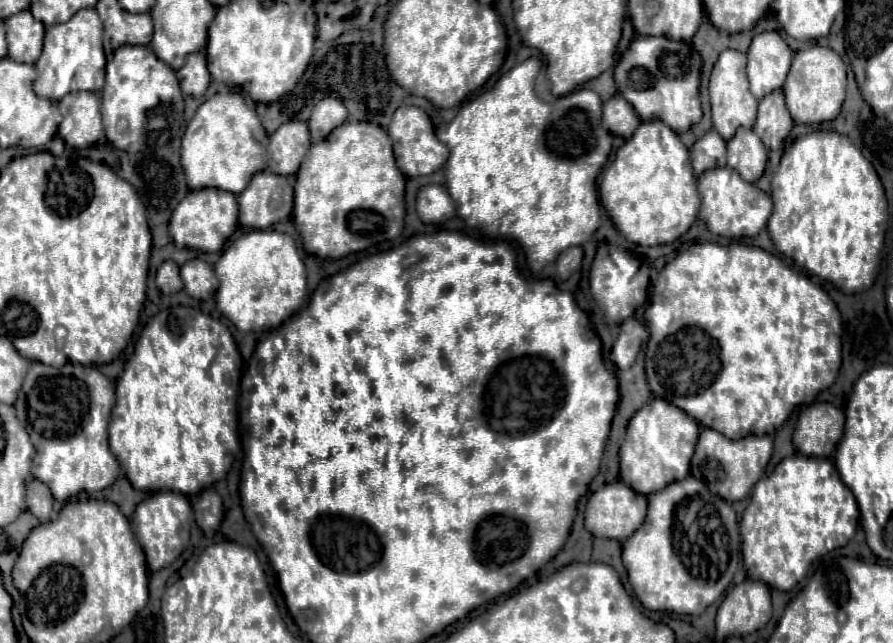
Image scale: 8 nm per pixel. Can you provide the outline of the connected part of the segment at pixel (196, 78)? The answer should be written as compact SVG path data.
M190 54L186 58L186 64L176 70L180 88L184 94L190 96L202 96L210 84L210 72L206 68L206 56L204 54Z

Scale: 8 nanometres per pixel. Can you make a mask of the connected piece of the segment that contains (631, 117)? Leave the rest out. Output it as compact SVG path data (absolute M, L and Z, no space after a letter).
M620 94L604 102L602 118L604 118L604 128L622 138L630 138L636 126L640 124L638 114L632 110L632 106L628 106L628 102Z

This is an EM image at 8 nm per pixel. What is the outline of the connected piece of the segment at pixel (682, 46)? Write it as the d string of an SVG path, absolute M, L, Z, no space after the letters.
M640 36L632 40L630 48L614 68L614 80L620 94L634 106L644 122L664 118L664 122L668 122L668 126L680 134L702 120L698 96L700 56L686 42L676 42L664 36Z

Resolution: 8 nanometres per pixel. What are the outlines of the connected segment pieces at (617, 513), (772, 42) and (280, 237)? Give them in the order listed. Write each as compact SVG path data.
M612 482L604 484L588 498L584 512L584 526L596 538L612 538L622 542L640 526L640 522L644 522L644 514L646 514L646 496L634 492L630 486L622 482Z
M762 32L752 38L748 48L748 82L752 94L760 100L764 94L782 88L790 70L792 50L778 32Z
M254 230L234 240L214 264L220 280L216 292L218 310L240 332L270 332L288 320L306 296L306 268L290 234L278 230Z

